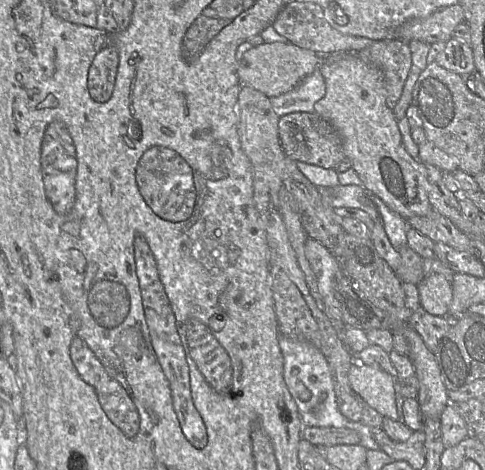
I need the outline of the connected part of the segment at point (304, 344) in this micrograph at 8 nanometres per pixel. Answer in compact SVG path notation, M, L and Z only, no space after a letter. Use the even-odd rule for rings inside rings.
M280 334L279 345L284 357L284 379L287 387L297 405L299 414L304 427L336 427L349 428L357 431L360 435L360 445L372 450L380 450L380 447L374 439L374 430L363 424L361 421L352 421L346 418L339 410L334 391L334 379L324 354L314 344L303 339L295 339ZM320 394L327 394L327 398L320 402Z

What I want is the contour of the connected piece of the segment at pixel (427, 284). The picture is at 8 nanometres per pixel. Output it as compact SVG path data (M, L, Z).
M432 273L419 283L421 307L428 313L445 317L452 302L452 284L439 273Z

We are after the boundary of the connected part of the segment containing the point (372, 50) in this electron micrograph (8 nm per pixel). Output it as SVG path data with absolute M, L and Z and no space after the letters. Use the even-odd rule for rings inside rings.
M383 39L356 53L365 63L382 72L386 104L390 109L399 101L411 68L411 51L408 43L400 39Z

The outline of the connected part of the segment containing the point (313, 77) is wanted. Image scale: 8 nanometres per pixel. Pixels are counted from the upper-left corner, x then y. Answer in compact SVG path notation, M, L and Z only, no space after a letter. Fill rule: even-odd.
M316 68L294 89L279 96L270 97L275 113L285 116L294 112L314 112L314 104L326 93L325 80Z

